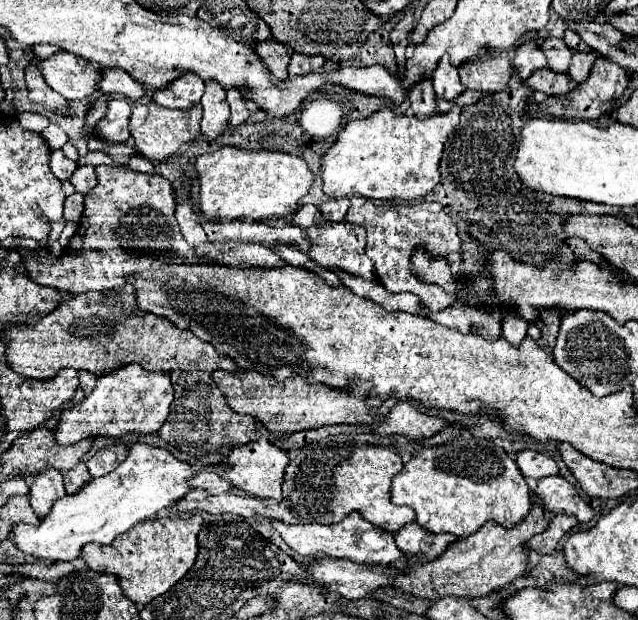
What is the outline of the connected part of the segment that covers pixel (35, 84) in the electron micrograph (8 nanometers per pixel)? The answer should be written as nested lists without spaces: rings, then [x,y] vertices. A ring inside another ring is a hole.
[[[37,58],[31,60],[31,64],[27,66],[27,72],[25,72],[25,80],[27,80],[27,88],[29,88],[29,98],[33,102],[37,102],[37,104],[47,106],[51,112],[69,114],[69,110],[65,106],[65,98],[59,96],[53,88],[49,88],[45,84],[45,80],[39,76],[39,72],[35,68],[35,62],[37,62]]]

